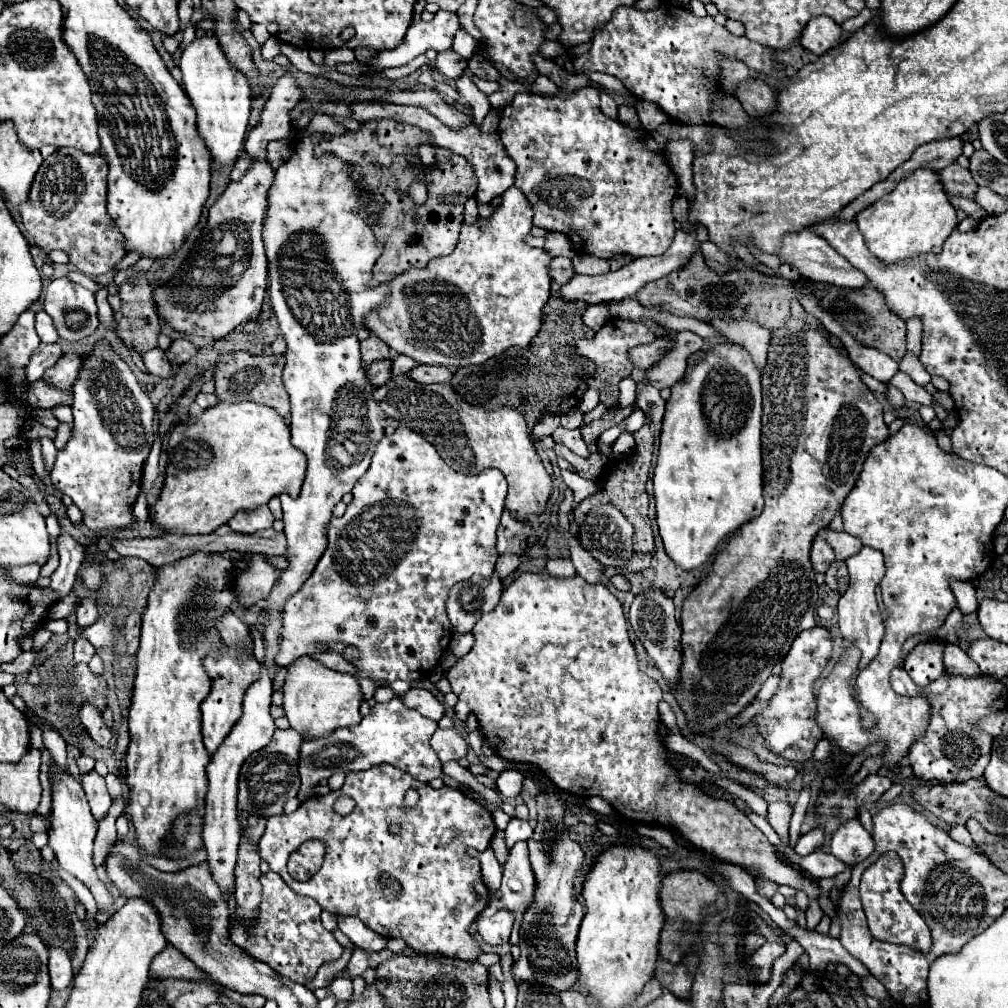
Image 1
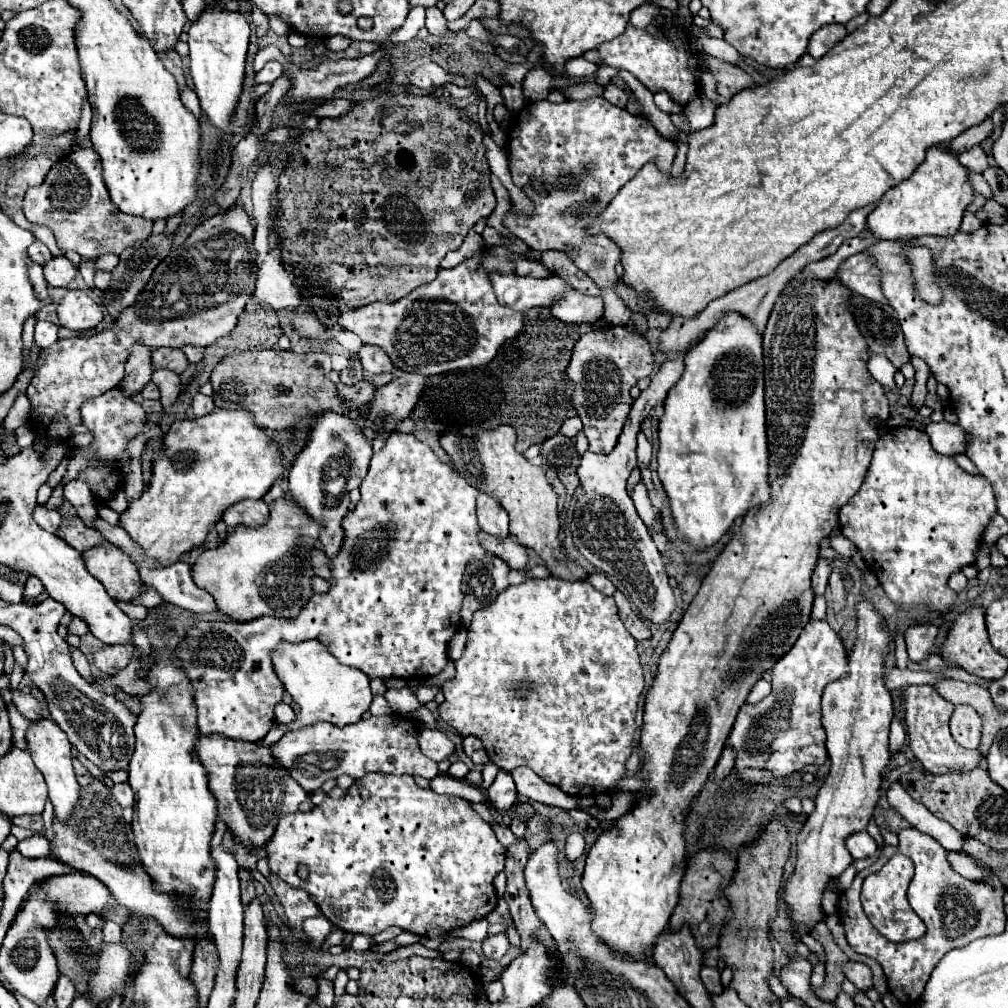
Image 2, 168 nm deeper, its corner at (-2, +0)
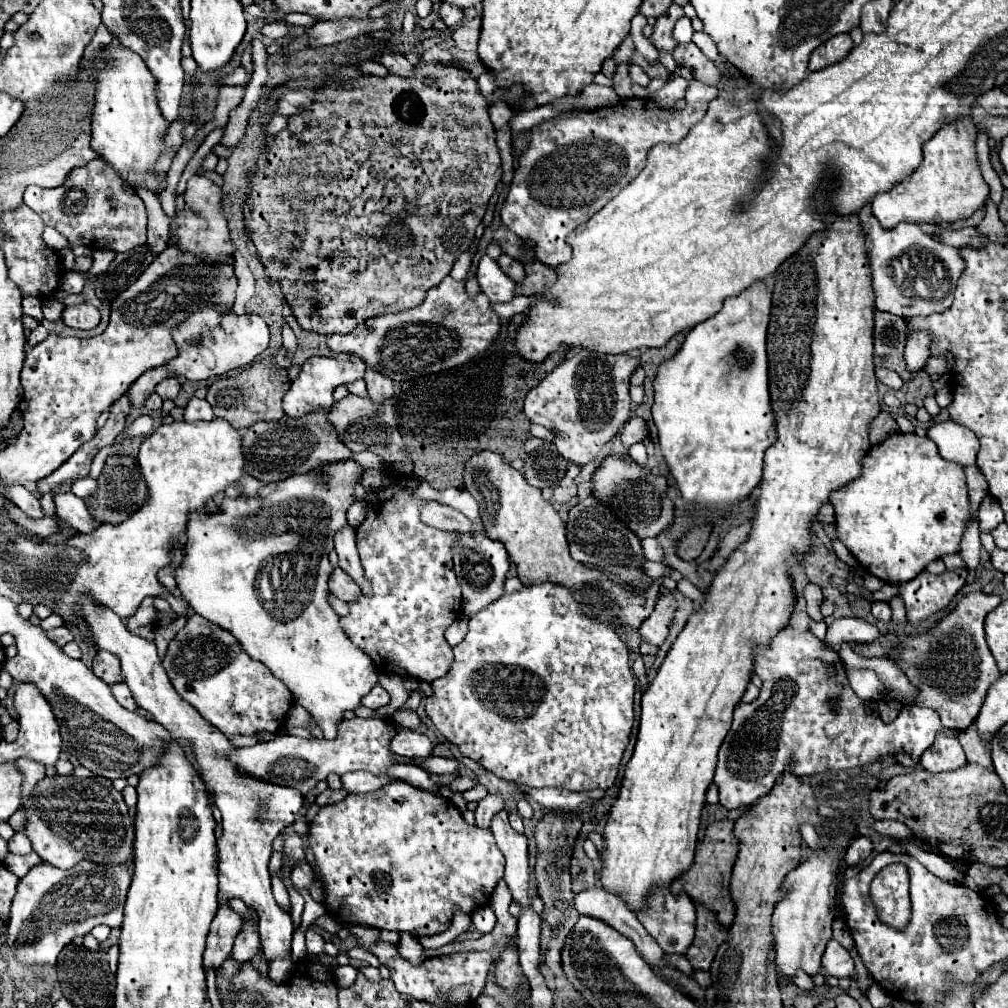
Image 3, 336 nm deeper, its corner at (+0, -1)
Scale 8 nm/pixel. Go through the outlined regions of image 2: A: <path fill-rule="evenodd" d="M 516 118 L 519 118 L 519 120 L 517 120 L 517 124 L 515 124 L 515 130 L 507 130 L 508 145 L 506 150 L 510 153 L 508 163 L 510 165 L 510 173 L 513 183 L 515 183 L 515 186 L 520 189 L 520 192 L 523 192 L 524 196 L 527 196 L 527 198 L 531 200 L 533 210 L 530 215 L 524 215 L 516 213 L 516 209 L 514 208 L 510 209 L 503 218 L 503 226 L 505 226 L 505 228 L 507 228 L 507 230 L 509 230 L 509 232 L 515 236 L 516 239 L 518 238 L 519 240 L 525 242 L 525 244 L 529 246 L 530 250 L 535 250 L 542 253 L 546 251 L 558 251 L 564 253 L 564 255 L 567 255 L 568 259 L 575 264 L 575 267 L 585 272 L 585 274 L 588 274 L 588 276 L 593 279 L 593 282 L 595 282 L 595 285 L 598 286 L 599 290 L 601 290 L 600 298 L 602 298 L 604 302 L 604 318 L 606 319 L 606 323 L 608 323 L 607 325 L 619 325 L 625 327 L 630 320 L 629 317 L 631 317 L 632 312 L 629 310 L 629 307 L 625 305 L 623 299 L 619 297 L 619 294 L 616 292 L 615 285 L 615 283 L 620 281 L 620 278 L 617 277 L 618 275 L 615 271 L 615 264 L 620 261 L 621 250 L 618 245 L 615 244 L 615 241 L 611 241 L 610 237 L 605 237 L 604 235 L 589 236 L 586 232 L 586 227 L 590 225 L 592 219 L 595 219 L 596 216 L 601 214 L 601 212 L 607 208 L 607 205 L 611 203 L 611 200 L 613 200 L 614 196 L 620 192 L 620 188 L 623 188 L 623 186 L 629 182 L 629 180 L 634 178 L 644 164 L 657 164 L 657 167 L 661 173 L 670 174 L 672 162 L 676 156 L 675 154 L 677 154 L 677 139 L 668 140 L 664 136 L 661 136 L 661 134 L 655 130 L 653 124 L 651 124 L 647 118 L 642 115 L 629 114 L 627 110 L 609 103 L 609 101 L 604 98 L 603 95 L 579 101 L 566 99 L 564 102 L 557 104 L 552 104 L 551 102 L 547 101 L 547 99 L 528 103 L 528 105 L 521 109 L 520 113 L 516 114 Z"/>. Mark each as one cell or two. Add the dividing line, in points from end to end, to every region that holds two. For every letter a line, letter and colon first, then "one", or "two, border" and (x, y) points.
A: one

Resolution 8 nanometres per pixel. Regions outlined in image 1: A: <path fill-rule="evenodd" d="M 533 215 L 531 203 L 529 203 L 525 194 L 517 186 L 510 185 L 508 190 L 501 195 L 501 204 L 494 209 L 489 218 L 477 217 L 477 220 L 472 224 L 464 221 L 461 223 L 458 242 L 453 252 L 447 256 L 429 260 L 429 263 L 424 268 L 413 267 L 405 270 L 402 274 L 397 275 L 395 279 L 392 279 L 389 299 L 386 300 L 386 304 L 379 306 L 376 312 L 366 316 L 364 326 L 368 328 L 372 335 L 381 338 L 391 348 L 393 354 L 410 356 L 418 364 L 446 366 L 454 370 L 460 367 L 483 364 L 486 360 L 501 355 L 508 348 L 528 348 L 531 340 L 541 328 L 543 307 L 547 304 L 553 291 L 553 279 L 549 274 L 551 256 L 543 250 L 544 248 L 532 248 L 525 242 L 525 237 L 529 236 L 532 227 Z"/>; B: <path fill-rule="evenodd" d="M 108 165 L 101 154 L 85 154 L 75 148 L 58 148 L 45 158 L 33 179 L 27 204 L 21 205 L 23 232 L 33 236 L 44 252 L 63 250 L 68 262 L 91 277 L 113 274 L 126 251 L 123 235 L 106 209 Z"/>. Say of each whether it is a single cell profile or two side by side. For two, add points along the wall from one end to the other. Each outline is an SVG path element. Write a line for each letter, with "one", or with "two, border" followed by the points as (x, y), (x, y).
A: one
B: one

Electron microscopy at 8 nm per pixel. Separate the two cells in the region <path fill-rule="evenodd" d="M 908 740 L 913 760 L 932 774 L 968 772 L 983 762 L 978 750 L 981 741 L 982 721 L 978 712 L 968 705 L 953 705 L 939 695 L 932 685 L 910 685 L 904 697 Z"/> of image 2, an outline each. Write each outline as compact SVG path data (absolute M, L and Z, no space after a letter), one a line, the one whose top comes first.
M910 685L906 689L904 697L905 717L908 740L907 746L911 744L913 760L924 770L932 774L948 774L948 772L968 772L983 762L978 749L968 749L961 746L950 732L950 719L953 715L955 705L939 695L932 685Z
M955 705L950 719L950 732L961 746L978 749L982 733L981 717L968 705Z

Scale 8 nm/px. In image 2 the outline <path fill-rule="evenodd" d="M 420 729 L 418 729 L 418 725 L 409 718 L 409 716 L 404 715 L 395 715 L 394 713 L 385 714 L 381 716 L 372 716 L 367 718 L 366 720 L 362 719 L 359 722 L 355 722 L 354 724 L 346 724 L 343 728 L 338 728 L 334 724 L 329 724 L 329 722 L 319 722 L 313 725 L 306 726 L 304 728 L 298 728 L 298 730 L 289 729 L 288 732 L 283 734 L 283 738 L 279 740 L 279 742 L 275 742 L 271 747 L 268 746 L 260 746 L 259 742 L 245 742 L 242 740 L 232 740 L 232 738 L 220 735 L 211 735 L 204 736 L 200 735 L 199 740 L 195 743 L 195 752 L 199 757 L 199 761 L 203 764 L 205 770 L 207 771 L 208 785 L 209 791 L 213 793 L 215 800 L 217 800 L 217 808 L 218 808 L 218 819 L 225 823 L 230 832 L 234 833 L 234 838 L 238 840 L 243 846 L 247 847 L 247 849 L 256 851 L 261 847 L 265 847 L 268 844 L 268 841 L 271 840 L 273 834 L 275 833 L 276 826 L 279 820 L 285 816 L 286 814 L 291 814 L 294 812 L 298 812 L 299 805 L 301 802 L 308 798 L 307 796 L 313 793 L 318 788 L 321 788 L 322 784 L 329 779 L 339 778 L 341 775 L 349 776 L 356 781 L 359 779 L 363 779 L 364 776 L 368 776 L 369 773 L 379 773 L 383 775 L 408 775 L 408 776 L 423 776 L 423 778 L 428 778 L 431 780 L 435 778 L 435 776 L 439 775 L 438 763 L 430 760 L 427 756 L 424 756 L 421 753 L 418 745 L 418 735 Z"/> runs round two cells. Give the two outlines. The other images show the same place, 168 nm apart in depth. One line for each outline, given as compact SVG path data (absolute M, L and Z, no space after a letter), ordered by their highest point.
M394 713L372 716L338 728L329 722L319 722L298 730L289 729L279 742L270 747L271 754L293 780L308 794L329 779L349 776L356 781L369 773L383 775L423 776L431 780L439 775L438 763L421 753L418 745L420 729L409 716Z
M200 735L195 743L195 752L207 771L209 791L217 800L218 819L249 850L265 847L279 820L286 814L298 812L301 802L308 798L305 789L275 760L270 747L260 746L259 742Z

